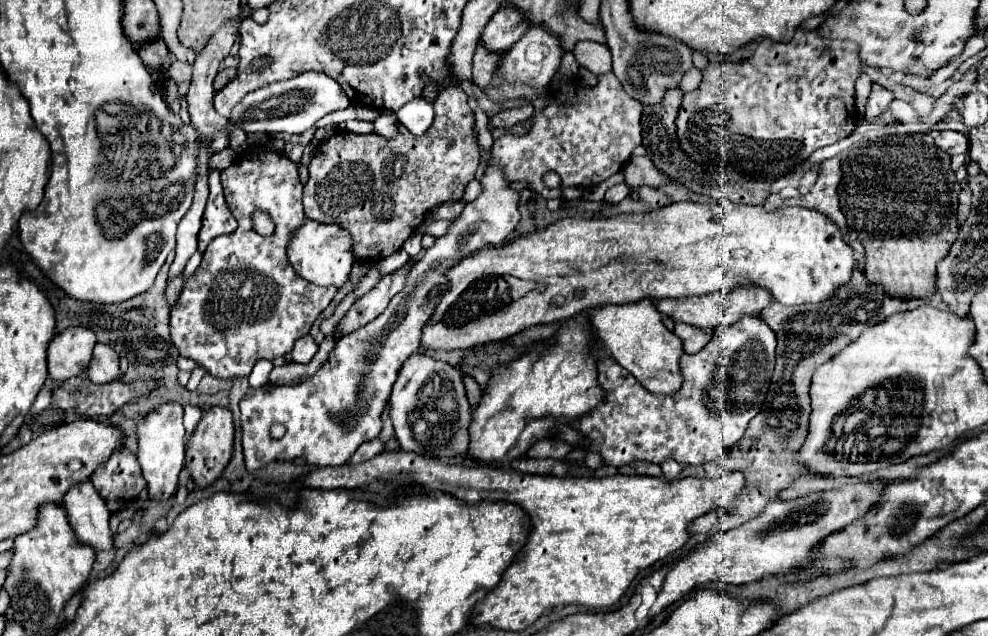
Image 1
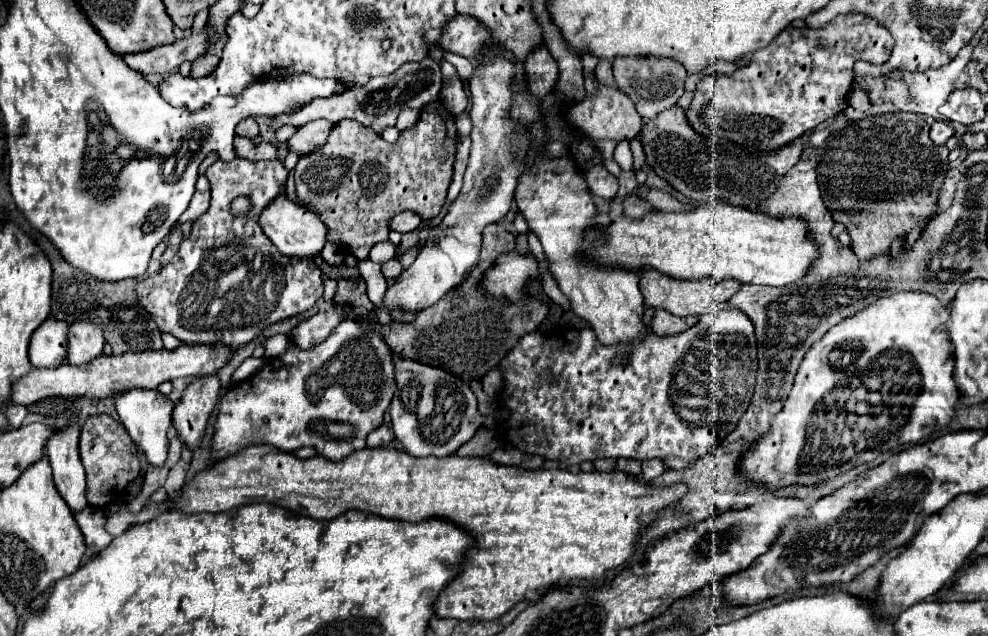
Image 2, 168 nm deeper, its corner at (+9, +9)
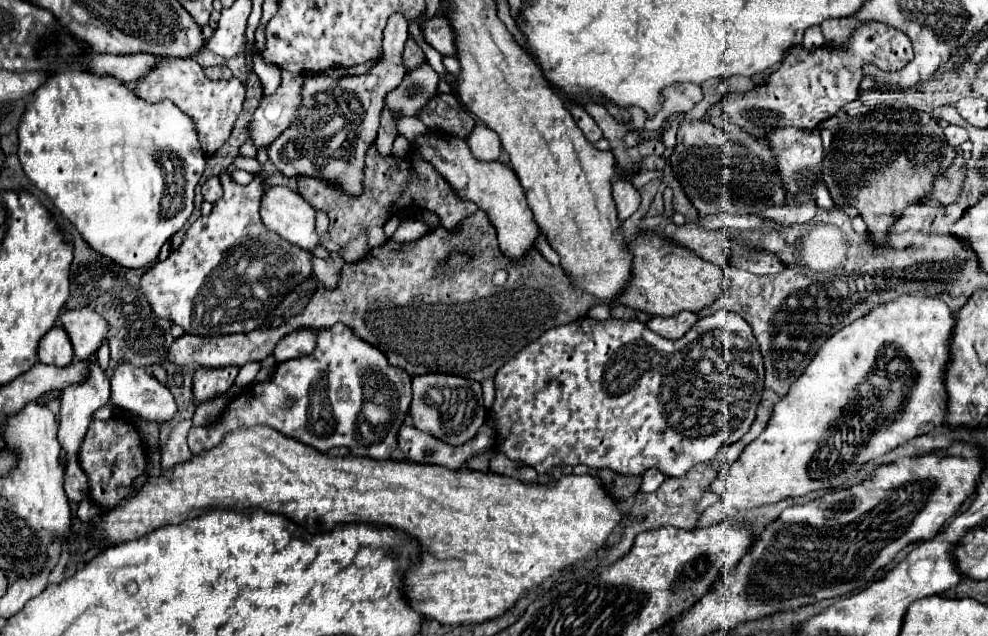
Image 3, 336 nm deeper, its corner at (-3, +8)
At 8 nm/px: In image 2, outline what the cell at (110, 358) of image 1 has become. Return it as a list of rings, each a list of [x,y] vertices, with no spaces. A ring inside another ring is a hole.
[[[76,322],[68,332],[68,362],[70,364],[90,364],[98,358],[104,348],[104,336],[92,322]]]

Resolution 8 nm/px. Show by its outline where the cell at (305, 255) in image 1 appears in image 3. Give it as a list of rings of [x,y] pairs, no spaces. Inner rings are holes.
[[[268,185],[260,205],[260,217],[266,229],[278,233],[282,239],[312,251],[318,245],[314,229],[316,211],[294,191],[282,185]]]

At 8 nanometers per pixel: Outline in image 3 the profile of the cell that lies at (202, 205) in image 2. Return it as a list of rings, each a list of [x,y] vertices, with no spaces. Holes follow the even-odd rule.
[[[210,177],[210,179],[202,185],[202,195],[204,195],[204,201],[216,203],[216,201],[222,197],[222,185],[220,185],[220,179],[218,179],[218,177]]]

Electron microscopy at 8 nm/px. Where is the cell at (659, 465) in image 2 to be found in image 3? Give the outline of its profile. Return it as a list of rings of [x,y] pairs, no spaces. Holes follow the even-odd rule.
[[[648,469],[648,471],[642,475],[640,491],[644,491],[644,493],[652,493],[652,491],[656,491],[656,489],[662,485],[664,479],[666,479],[666,477],[664,477],[658,469]]]

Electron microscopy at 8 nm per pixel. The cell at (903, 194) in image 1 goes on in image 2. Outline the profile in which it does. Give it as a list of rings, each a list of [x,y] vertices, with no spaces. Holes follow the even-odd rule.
[[[896,112],[882,116],[866,116],[834,130],[826,142],[816,166],[818,186],[824,204],[830,208],[836,222],[842,222],[852,236],[852,250],[860,262],[874,256],[890,254],[892,242],[904,240],[914,228],[924,230],[938,204],[938,192],[948,170],[948,148],[930,140],[930,126],[920,114]]]

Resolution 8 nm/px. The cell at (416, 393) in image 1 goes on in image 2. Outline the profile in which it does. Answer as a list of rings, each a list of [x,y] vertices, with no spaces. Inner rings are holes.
[[[396,356],[394,364],[396,392],[390,404],[390,416],[396,440],[410,456],[452,456],[482,424],[482,416],[476,410],[476,398],[470,386],[450,372],[442,372],[442,368],[416,360]]]

